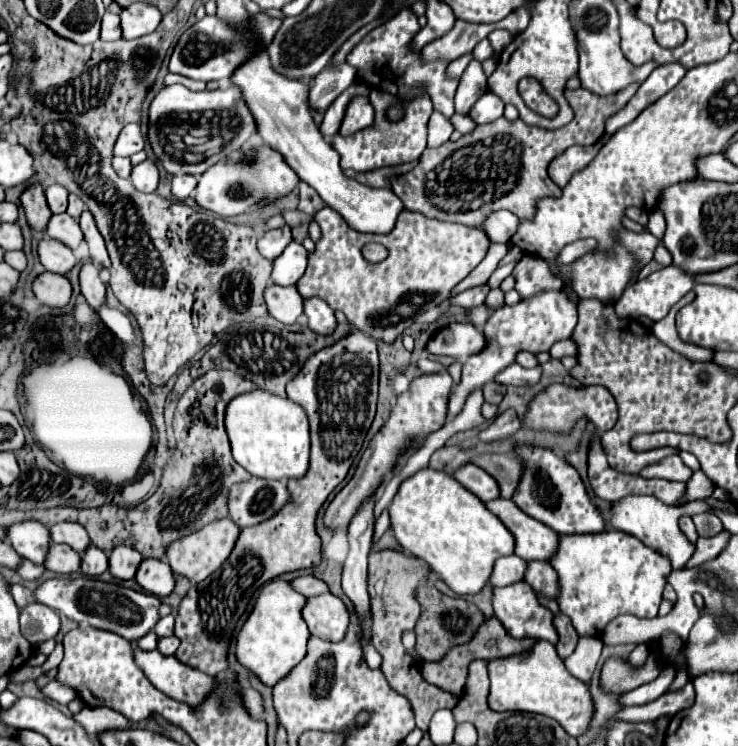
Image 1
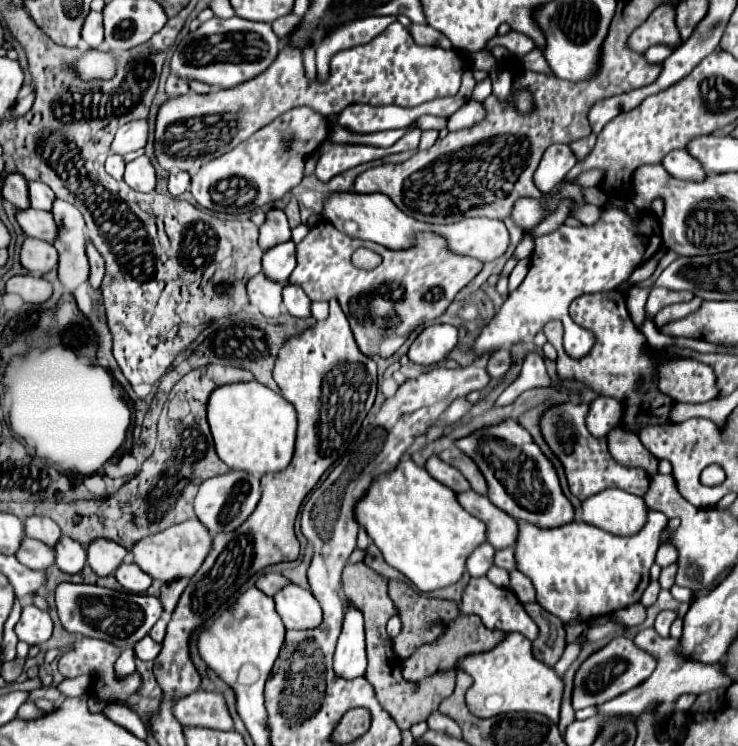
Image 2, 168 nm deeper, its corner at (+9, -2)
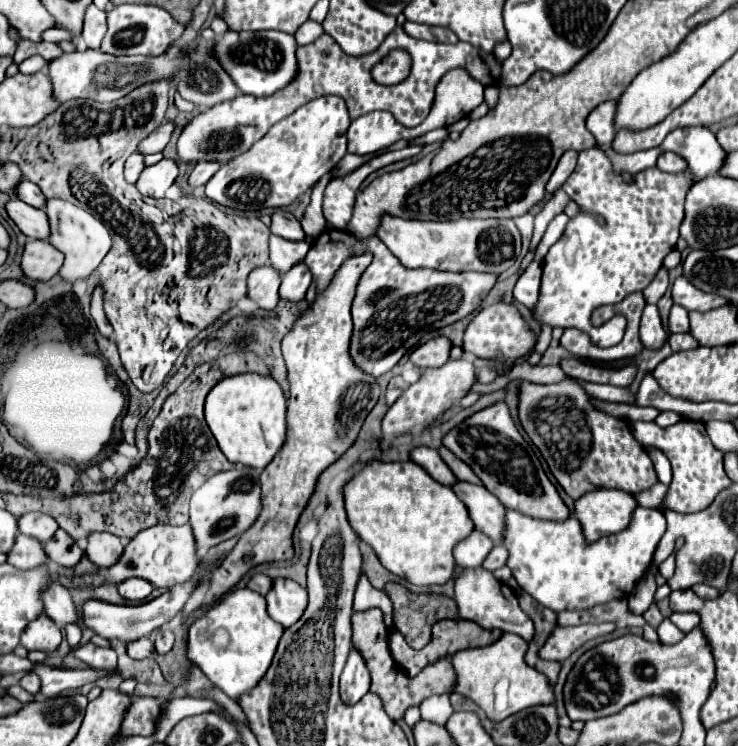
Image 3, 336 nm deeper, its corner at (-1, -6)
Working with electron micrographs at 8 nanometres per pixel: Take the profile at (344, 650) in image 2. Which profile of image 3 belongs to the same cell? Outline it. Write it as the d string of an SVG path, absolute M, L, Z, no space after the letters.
M354 647L348 655L346 667L340 677L340 695L344 697L344 703L356 703L360 701L370 689L370 671L366 667L364 657Z

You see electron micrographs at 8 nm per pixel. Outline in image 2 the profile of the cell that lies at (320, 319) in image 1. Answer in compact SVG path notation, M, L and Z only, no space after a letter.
M284 283L282 287L282 299L284 299L284 309L294 315L294 317L310 317L310 299L302 291L302 287L294 287L292 283Z

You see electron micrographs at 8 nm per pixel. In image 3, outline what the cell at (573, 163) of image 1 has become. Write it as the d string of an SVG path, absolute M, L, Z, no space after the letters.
M566 151L566 153L560 157L558 167L554 169L554 173L552 173L552 177L550 177L548 185L546 185L546 191L548 191L548 193L554 193L556 189L560 189L560 187L564 185L564 181L572 175L572 171L576 169L576 157L578 157L576 151Z

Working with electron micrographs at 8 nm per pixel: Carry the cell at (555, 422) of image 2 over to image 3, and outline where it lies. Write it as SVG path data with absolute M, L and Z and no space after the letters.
M566 379L552 385L524 381L520 387L520 421L550 465L552 475L574 501L594 489L620 489L636 495L658 483L654 465L646 449L636 443L630 423L594 409L576 381Z

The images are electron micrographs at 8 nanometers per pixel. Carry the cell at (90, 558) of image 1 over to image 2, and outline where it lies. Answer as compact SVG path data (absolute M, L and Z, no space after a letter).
M62 535L54 545L54 555L56 567L64 573L78 573L86 565L86 549L66 535Z

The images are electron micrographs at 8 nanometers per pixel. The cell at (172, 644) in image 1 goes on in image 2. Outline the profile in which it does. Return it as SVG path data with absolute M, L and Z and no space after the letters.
M146 635L146 639L140 639L140 643L134 645L134 653L142 661L152 661L160 653L160 645L152 637Z

